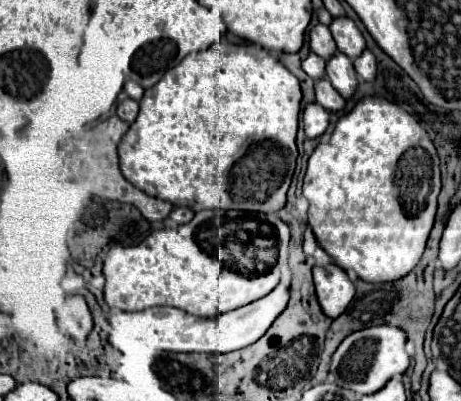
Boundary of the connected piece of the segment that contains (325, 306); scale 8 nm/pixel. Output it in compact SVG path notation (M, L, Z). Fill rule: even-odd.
M329 263L325 267L313 267L313 281L323 313L331 319L339 317L355 295L355 287L347 273L339 265Z

